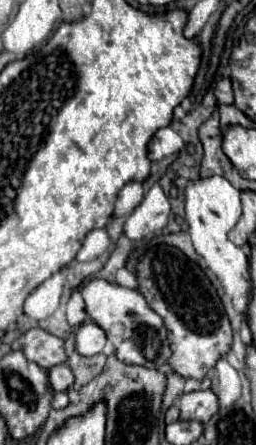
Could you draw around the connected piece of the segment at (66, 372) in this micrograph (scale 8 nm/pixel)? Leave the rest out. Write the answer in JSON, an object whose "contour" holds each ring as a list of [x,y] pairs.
{"contour":[[[57,365],[49,373],[49,383],[55,391],[67,391],[75,381],[73,381],[73,371],[65,365]]]}

